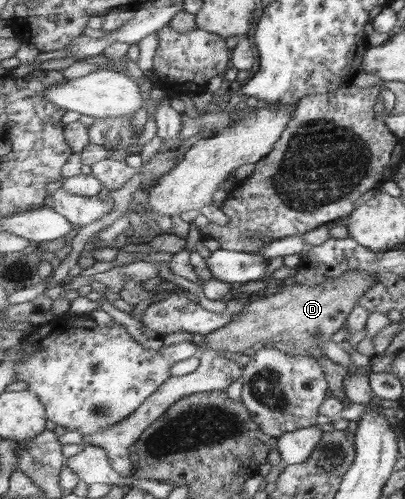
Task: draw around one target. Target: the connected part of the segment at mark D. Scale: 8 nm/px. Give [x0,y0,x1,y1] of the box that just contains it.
[204,270,377,405]

